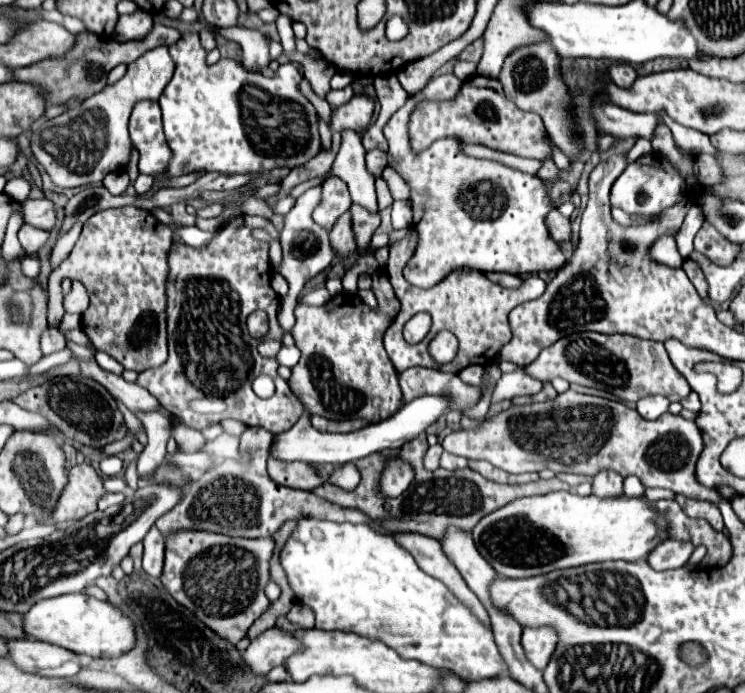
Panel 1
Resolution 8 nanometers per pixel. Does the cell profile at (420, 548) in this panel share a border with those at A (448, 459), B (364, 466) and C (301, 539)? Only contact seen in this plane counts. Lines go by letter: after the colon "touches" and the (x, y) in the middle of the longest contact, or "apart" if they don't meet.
A: apart
B: touches (419, 534)
C: touches (440, 581)

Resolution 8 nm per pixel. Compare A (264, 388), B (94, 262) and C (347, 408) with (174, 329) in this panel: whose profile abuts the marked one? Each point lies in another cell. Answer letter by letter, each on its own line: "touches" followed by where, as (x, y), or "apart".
A: touches (255, 392)
B: touches (165, 312)
C: touches (295, 395)

